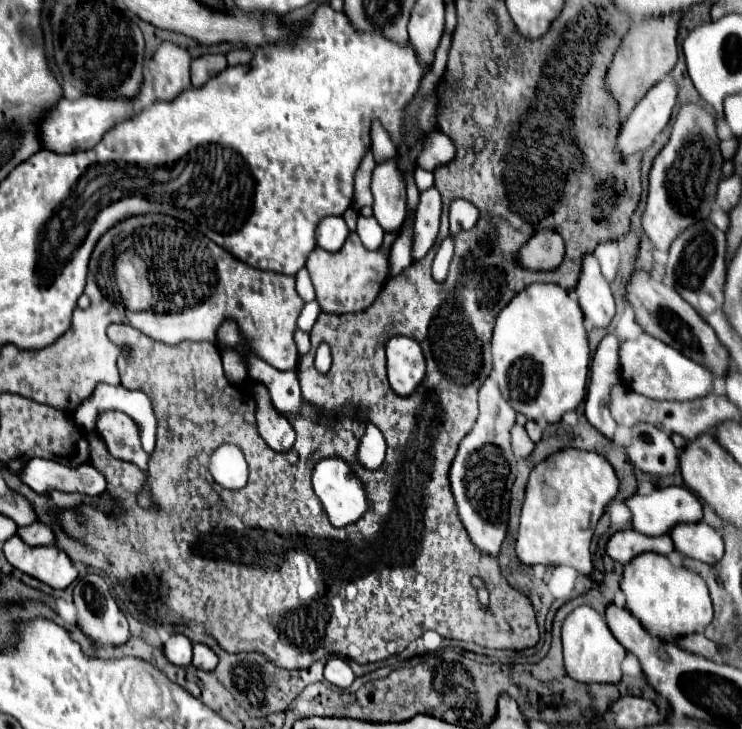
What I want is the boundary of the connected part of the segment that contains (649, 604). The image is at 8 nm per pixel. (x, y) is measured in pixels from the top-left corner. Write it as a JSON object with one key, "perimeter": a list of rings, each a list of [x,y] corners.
{"perimeter":[[[646,551],[626,563],[622,591],[626,595],[628,611],[660,639],[674,641],[688,633],[702,633],[712,621],[712,601],[706,581],[686,567],[672,565],[668,557],[660,553]]]}

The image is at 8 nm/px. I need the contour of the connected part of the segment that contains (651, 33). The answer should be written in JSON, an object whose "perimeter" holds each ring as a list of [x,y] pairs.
{"perimeter":[[[656,17],[648,19],[646,23],[634,23],[630,31],[624,35],[606,71],[606,91],[614,97],[620,119],[626,119],[636,107],[636,103],[646,95],[646,91],[674,69],[678,59],[676,35],[678,21],[674,21],[672,17]]]}

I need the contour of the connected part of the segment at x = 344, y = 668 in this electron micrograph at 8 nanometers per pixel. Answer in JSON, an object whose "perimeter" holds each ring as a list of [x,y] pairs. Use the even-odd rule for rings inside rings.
{"perimeter":[[[334,655],[334,657],[330,657],[330,659],[326,661],[324,677],[326,677],[332,685],[346,689],[346,687],[352,685],[352,681],[354,681],[356,675],[354,675],[354,671],[350,669],[350,665],[348,665],[348,661],[346,661],[344,657]]]}

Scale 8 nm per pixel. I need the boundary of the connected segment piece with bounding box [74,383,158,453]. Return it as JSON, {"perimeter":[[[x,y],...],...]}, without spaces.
{"perimeter":[[[100,383],[98,389],[94,389],[94,395],[82,403],[74,415],[78,427],[84,431],[94,431],[94,423],[102,411],[124,411],[130,415],[136,425],[140,427],[140,437],[142,437],[142,447],[152,453],[156,445],[156,415],[150,397],[144,391],[130,391],[122,385],[110,387],[108,383]]]}

